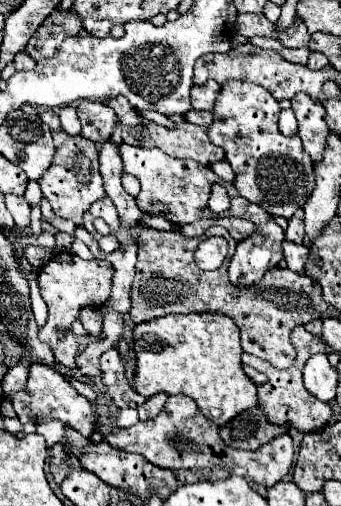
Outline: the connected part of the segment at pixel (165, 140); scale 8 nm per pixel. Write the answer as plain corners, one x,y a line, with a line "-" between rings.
118,96
118,98
112,98
108,100
108,104
114,108
116,116
120,118
122,122
122,142
124,144
132,144
132,146
142,146
144,148
160,148
163,152
174,158
188,158
188,160
194,160
198,164
214,164
218,160
224,158
224,150
220,150
218,146
214,146
208,138
208,128
204,126
194,126
190,122
182,122
178,124
174,130
168,130
164,126
158,126
146,118
142,118
130,104
124,96

